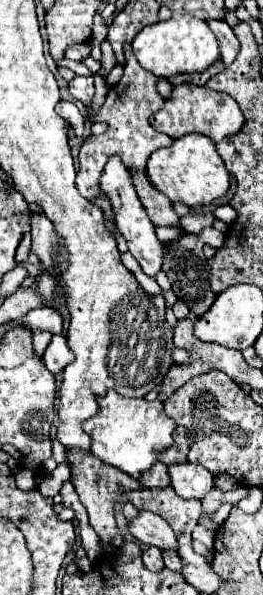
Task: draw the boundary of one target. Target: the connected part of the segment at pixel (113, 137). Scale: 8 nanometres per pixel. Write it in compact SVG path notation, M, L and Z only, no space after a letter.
M123 44L125 48L125 66L123 66L123 76L121 80L109 88L109 94L103 102L103 106L95 112L95 120L107 124L107 130L99 136L87 136L85 142L79 148L79 172L77 172L77 188L79 194L87 200L95 200L99 196L105 196L105 192L99 186L99 178L101 172L107 164L107 160L111 156L119 156L121 162L125 164L125 168L129 170L131 176L145 172L147 160L151 156L151 152L169 146L173 142L171 136L165 136L161 132L157 132L151 124L149 118L151 114L155 114L157 110L161 110L165 106L165 98L157 92L157 76L151 74L149 70L145 70L137 58L133 56L131 44Z

